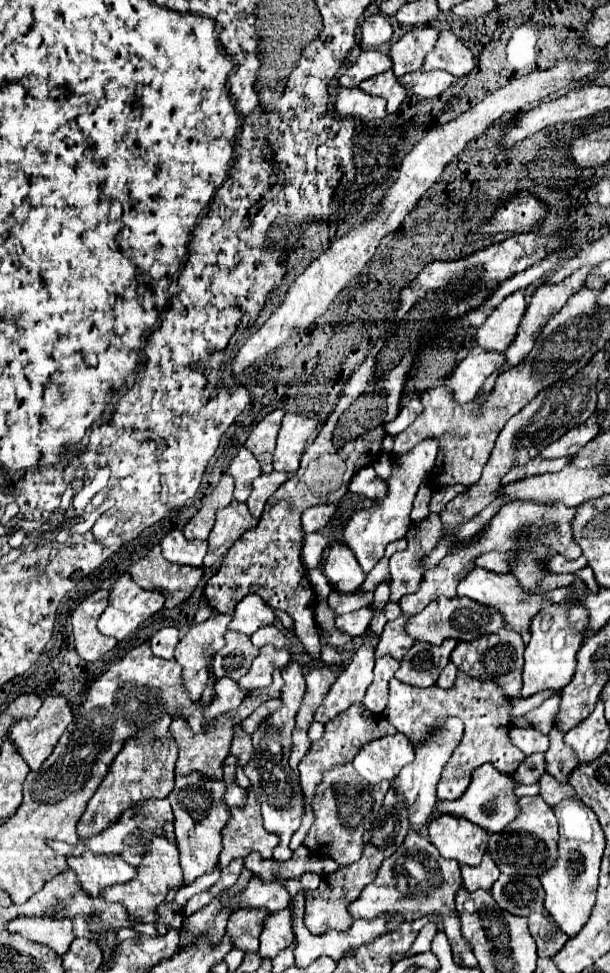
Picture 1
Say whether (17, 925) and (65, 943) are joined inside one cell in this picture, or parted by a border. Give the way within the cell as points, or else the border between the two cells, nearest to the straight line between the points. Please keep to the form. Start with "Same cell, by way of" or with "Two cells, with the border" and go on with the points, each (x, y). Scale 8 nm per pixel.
Same cell, by way of (41, 931)

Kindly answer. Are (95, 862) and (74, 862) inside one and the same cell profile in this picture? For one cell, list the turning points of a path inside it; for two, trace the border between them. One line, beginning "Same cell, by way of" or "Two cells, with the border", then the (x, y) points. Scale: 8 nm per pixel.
Same cell, by way of (84, 862)

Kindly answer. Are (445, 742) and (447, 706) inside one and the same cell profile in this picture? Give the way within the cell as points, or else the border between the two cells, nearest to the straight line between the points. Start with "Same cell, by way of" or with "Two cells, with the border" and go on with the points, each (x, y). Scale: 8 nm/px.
Two cells, with the border (419, 748), (422, 744), (427, 743), (428, 738), (440, 726), (443, 726), (448, 718), (459, 718), (464, 723), (464, 734), (455, 747), (444, 770)

